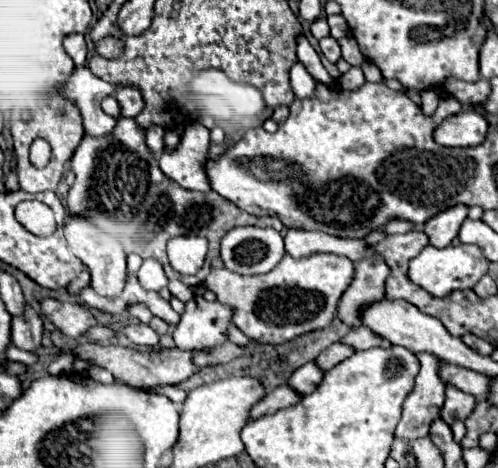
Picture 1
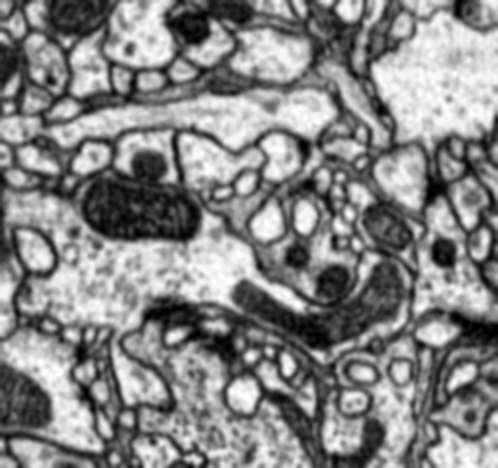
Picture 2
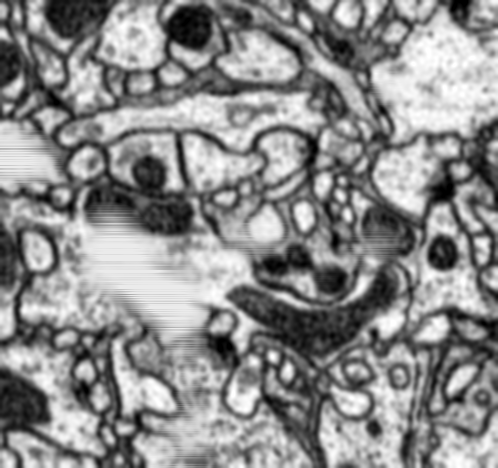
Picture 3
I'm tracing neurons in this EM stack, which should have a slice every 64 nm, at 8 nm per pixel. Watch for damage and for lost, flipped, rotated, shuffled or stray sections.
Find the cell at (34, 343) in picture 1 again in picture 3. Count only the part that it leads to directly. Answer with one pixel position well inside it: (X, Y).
(482, 246)

